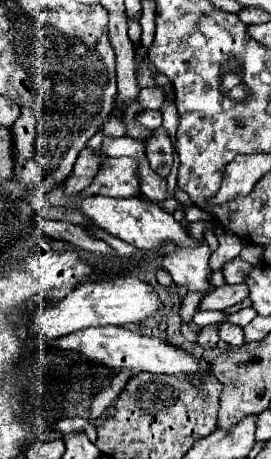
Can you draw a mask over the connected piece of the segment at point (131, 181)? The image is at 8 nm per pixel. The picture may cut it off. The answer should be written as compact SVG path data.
M109 158L85 190L85 194L105 194L113 198L137 196L137 192L137 170L133 170L133 162L129 162L129 158Z

